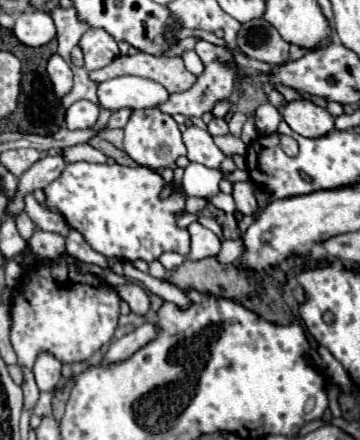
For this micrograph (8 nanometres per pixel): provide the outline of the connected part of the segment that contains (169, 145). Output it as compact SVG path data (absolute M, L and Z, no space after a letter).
M157 108L133 110L133 116L125 126L123 150L129 154L129 158L133 162L147 166L147 168L153 168L153 170L163 170L167 166L175 166L175 160L187 152L183 140L181 140L181 132L177 128L177 122L171 116L159 112Z

